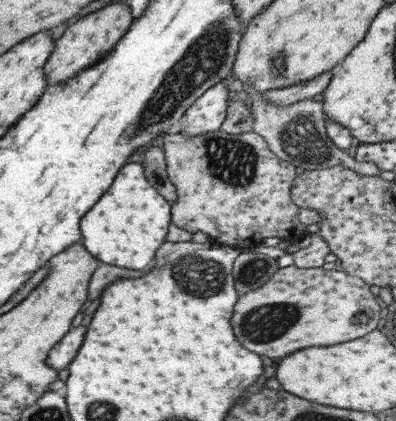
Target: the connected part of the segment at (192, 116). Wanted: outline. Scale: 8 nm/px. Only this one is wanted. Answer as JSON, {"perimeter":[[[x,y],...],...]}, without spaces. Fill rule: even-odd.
{"perimeter":[[[218,83],[208,88],[179,120],[178,133],[193,137],[218,130],[228,112],[228,92],[226,83]]]}

